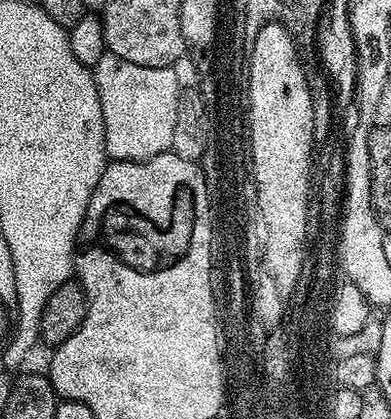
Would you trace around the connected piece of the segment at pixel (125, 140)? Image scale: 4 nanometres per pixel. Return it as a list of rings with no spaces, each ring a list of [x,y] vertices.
[[[107,51],[102,55],[98,84],[106,151],[112,161],[145,161],[171,150],[174,122],[182,100],[182,86],[176,71],[172,67],[138,67],[138,63],[126,63],[126,59],[118,59],[118,55]]]

